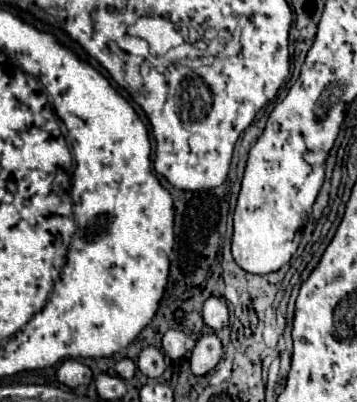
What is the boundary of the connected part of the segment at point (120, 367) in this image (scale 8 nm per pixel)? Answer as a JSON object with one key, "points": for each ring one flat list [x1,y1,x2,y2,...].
{"points":[[122,359,116,363,116,371,122,379,132,379,134,377,134,371,136,371,136,365,132,359]]}

